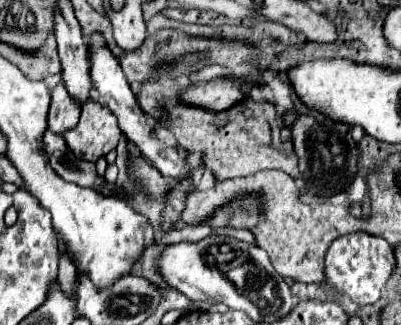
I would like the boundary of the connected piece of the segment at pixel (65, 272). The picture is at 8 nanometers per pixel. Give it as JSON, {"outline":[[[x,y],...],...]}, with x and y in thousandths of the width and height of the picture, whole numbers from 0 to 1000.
{"outline":[[[167,785],[147,791],[147,865],[152,865],[152,889],[177,914],[182,895],[182,865],[187,865],[187,822],[182,809],[167,797]]]}

